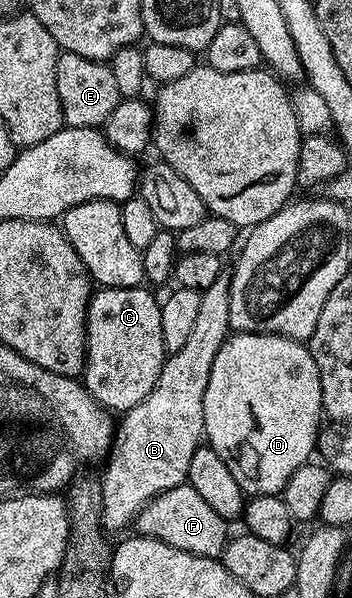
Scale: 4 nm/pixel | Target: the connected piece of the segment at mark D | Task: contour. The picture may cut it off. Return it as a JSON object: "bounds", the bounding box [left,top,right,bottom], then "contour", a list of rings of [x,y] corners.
{"bounds":[203,332,323,494],"contour":[[[234,332],[219,347],[219,355],[215,355],[215,363],[211,363],[211,379],[207,379],[207,391],[203,395],[203,419],[205,420],[205,437],[208,448],[213,449],[219,459],[235,475],[235,479],[245,490],[246,494],[258,493],[280,494],[284,490],[287,479],[299,471],[299,467],[310,464],[313,448],[317,445],[317,428],[323,422],[323,410],[321,407],[321,380],[319,379],[319,367],[315,359],[309,354],[308,348],[302,342],[293,341],[290,337],[280,337],[278,333],[238,333]]]}

